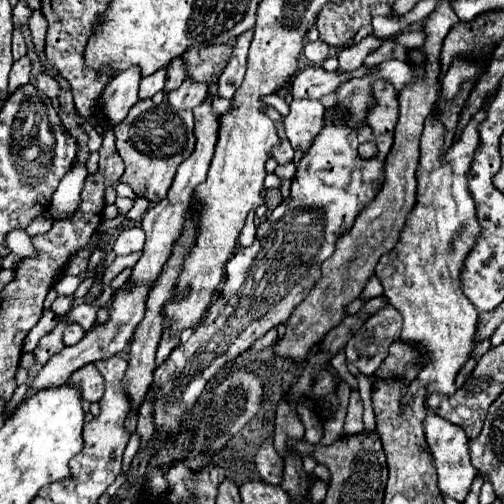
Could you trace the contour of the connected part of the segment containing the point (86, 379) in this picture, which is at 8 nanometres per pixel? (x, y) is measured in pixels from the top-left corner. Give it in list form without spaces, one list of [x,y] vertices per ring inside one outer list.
[[[92,364],[76,370],[70,376],[68,384],[76,384],[76,388],[80,388],[82,400],[86,400],[86,402],[98,402],[104,394],[104,378]]]

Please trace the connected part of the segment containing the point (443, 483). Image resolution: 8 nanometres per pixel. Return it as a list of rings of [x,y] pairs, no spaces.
[[[428,412],[426,420],[424,420],[424,432],[426,432],[426,442],[428,448],[432,452],[434,464],[436,464],[436,472],[438,472],[438,488],[440,492],[448,494],[450,498],[464,502],[468,488],[472,484],[472,480],[476,478],[478,470],[472,466],[470,462],[470,454],[468,454],[468,438],[464,434],[462,428],[456,428],[456,424],[450,424],[446,420],[442,420],[440,416],[436,416],[434,412]]]

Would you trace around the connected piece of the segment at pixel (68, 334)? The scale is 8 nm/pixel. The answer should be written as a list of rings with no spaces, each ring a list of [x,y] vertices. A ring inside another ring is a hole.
[[[70,324],[70,326],[64,330],[64,336],[62,336],[64,346],[72,346],[72,344],[76,344],[82,336],[84,336],[84,334],[82,334],[80,324]]]

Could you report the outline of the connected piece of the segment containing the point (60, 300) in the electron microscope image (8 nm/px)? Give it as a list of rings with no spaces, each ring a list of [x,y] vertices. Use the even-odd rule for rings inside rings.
[[[58,296],[52,302],[52,312],[56,312],[58,316],[64,316],[70,308],[72,308],[72,298],[68,298],[68,296]]]

